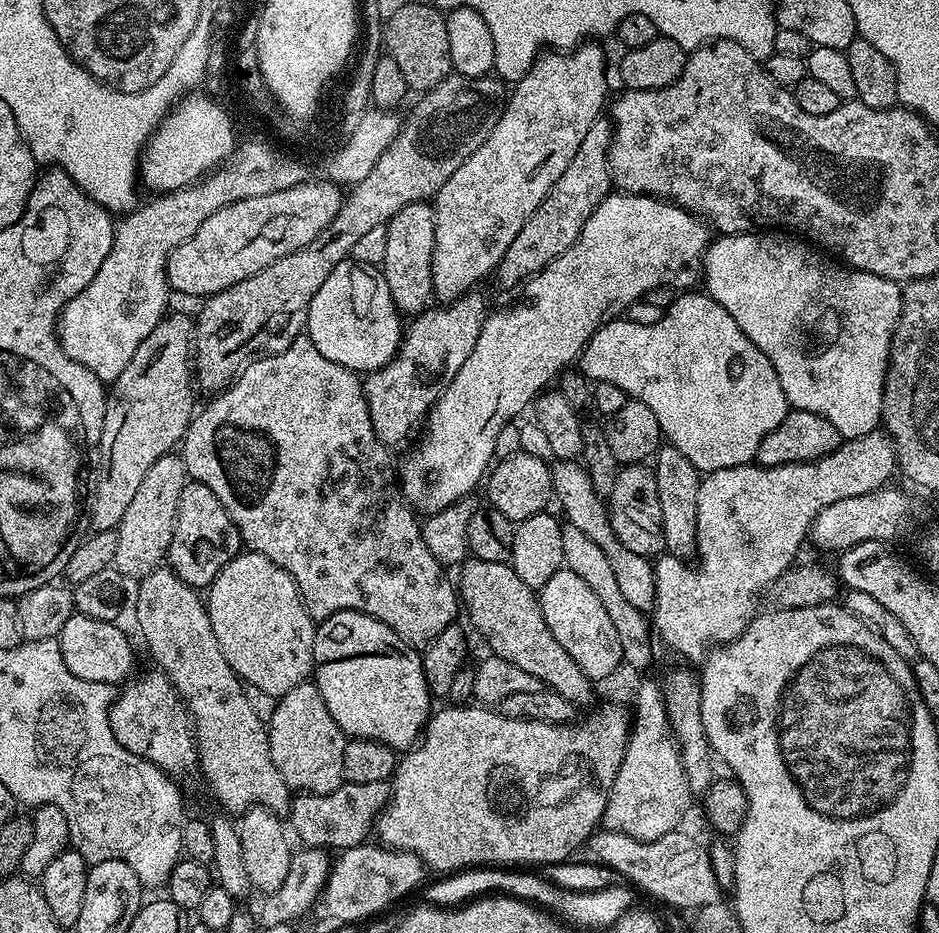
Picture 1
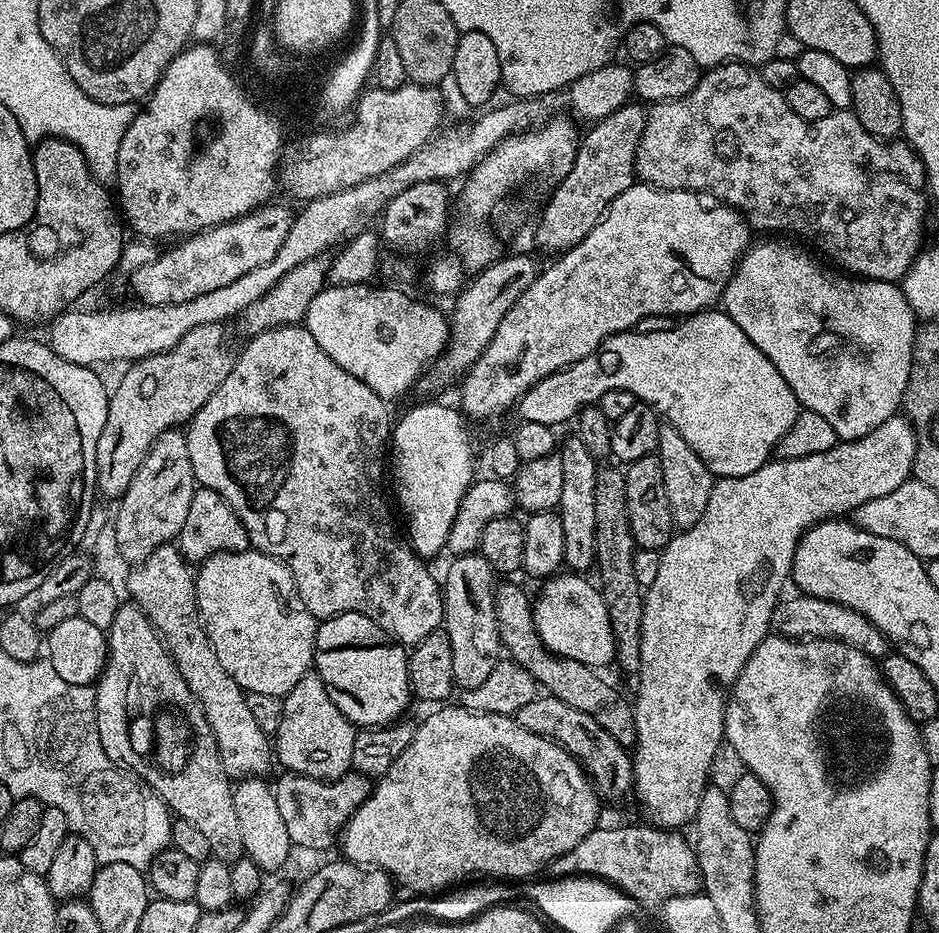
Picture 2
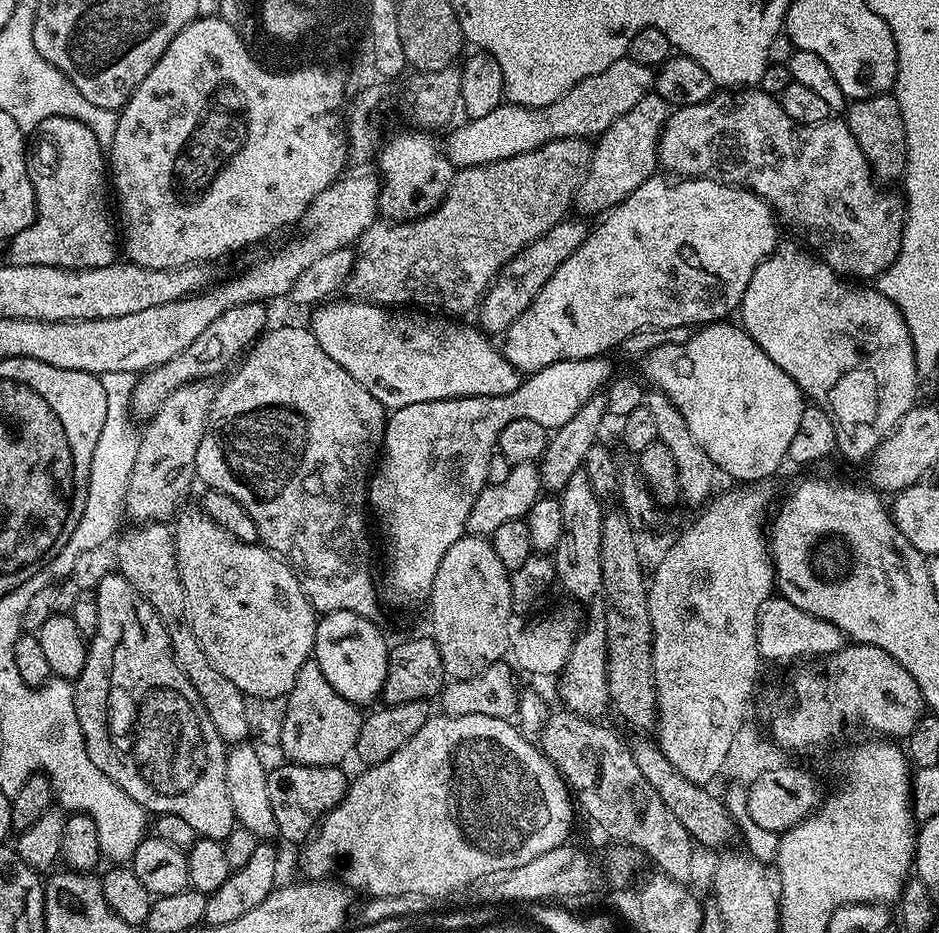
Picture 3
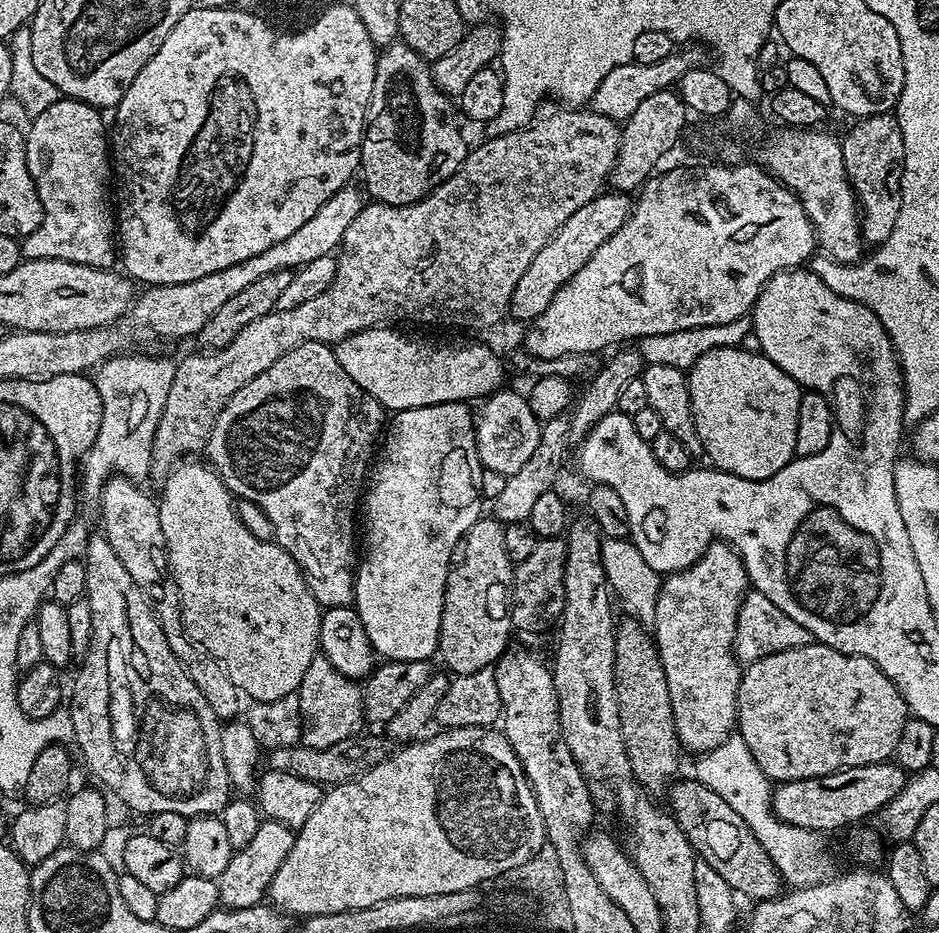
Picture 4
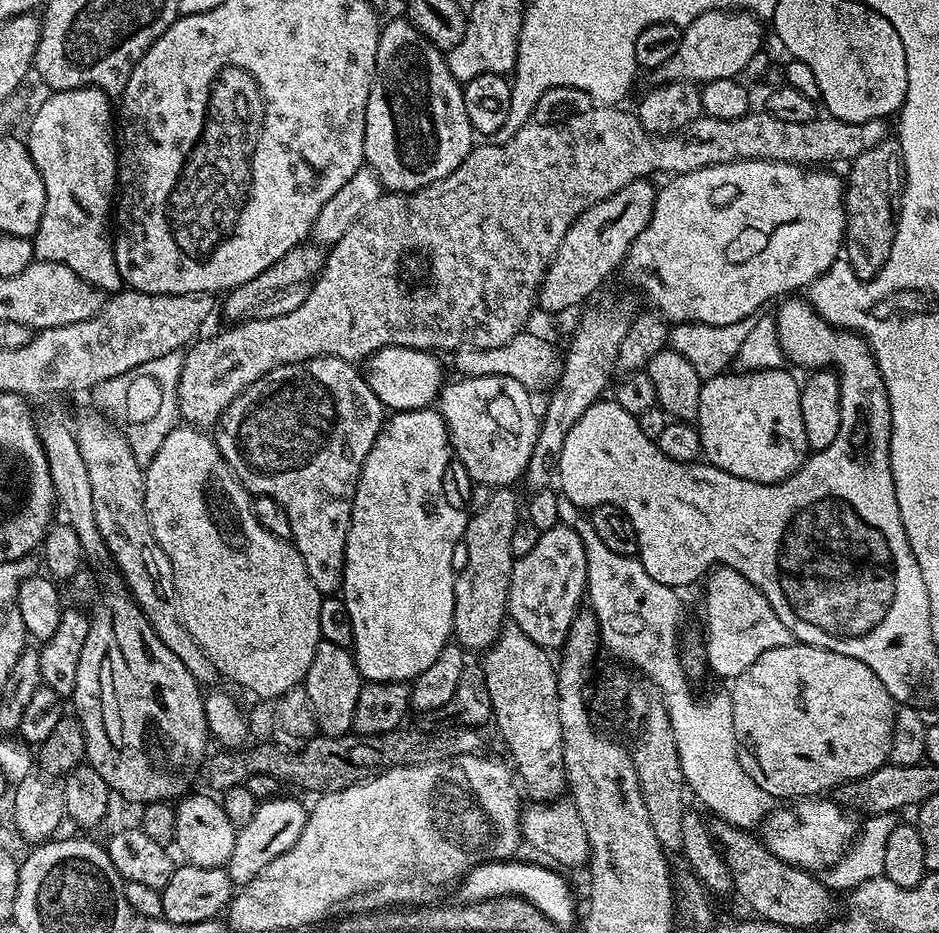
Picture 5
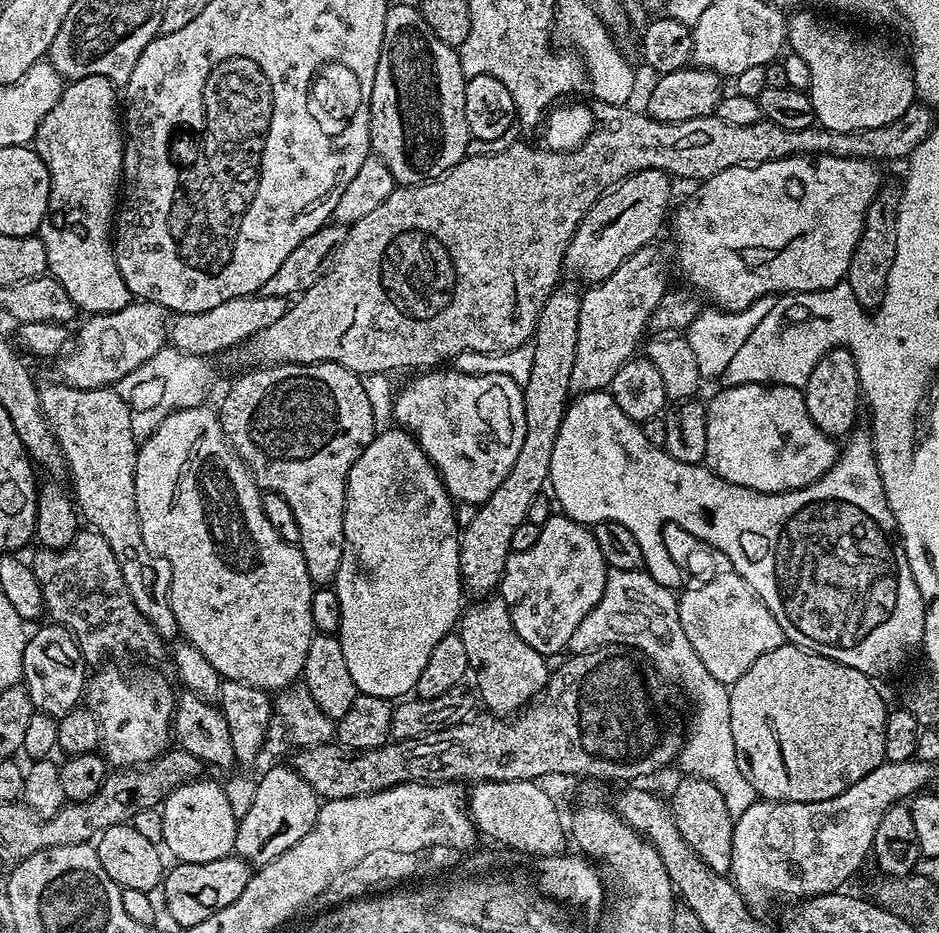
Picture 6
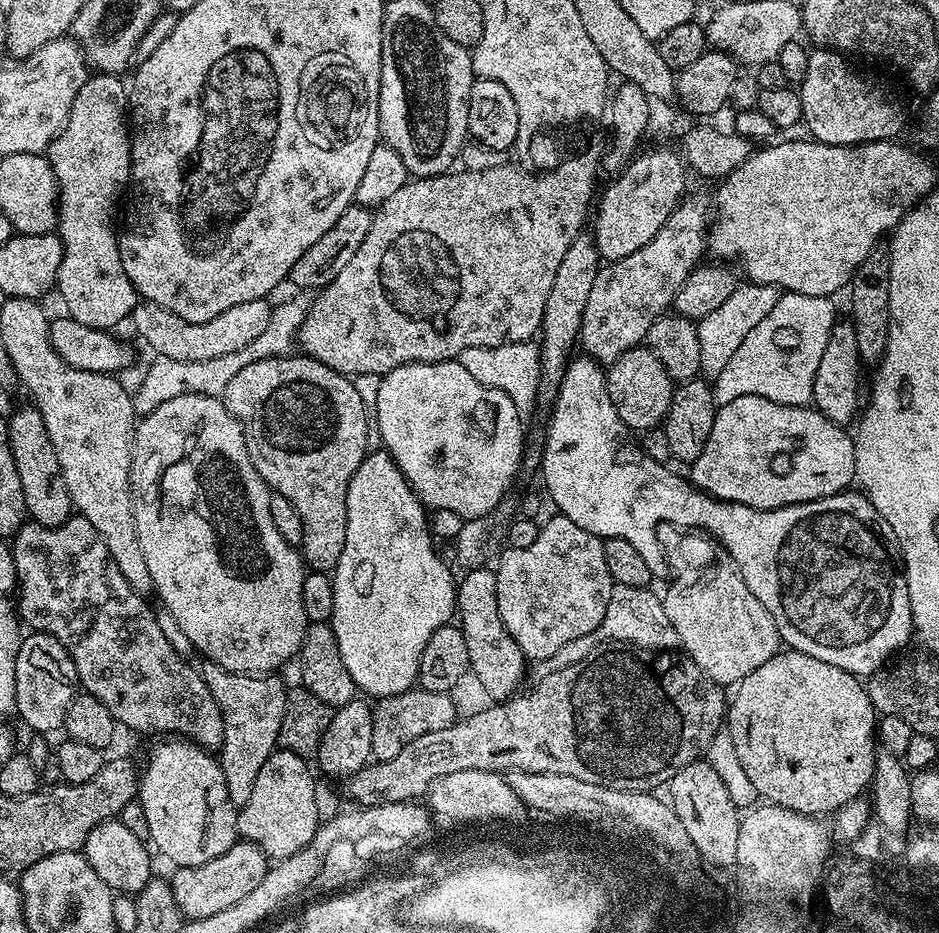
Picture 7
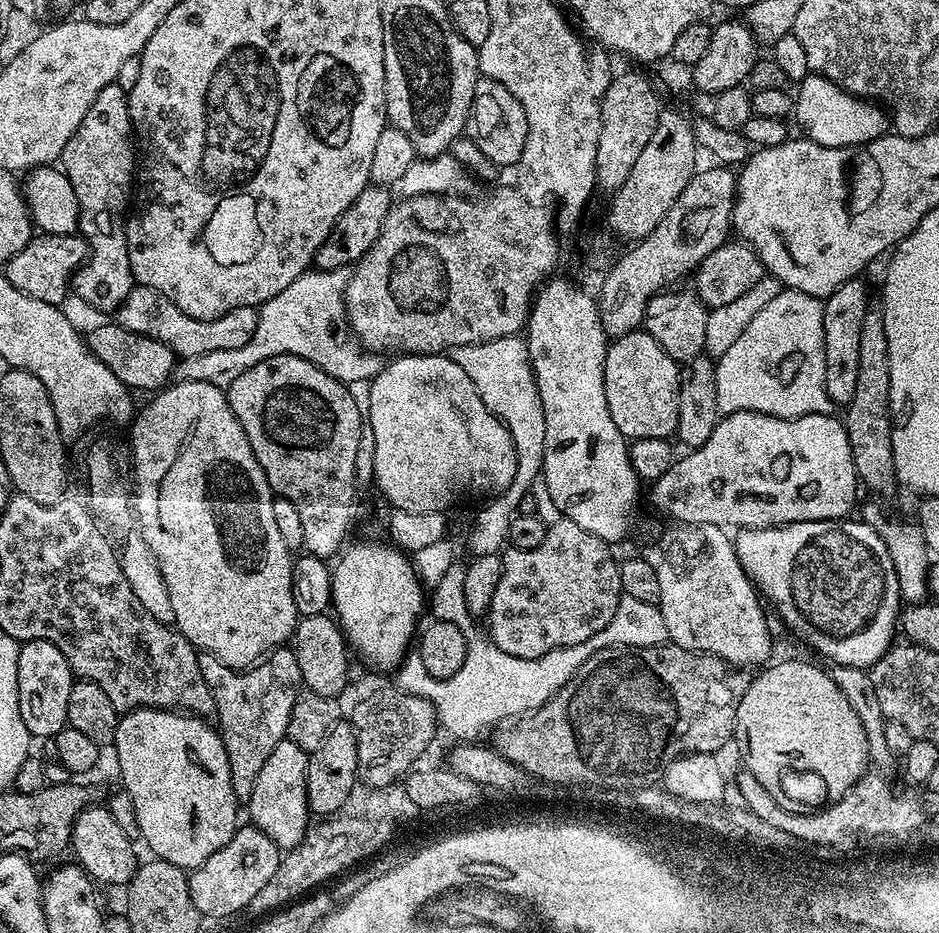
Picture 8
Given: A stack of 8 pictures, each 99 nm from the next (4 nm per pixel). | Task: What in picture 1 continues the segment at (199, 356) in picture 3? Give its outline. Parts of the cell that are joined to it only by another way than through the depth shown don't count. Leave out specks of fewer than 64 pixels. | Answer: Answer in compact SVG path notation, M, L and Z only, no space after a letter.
M173 311L165 315L163 320L146 334L142 346L130 358L126 370L111 381L110 391L104 402L104 421L100 435L99 452L96 468L96 489L93 491L90 528L92 532L111 532L119 525L122 514L126 514L126 506L138 494L138 486L142 486L142 478L146 478L146 470L158 462L158 458L171 453L172 448L181 443L188 433L188 423L192 421L194 409L197 407L194 389L194 320L184 312Z

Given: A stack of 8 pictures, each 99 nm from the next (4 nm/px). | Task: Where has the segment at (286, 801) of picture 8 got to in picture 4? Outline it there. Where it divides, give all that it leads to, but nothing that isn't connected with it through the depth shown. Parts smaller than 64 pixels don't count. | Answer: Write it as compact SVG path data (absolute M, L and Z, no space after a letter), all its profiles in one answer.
M265 819L258 826L258 834L247 846L235 849L230 858L230 866L222 870L216 880L220 904L225 909L252 908L268 896L268 888L272 884L274 874L278 874L278 866L286 862L286 854L290 854L290 846L294 846L296 832L285 825L270 819Z

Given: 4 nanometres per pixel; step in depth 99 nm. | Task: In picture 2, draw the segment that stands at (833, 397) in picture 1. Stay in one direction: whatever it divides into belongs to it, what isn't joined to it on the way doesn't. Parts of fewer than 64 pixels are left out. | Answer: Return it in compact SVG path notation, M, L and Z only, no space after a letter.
M764 238L761 244L753 243L744 253L744 257L737 264L736 272L730 278L724 291L723 311L728 313L731 320L738 322L738 326L742 326L746 338L750 338L750 342L754 342L754 346L758 346L758 350L762 350L762 354L766 354L766 358L770 358L770 362L774 362L778 374L782 374L782 378L786 378L790 390L794 390L796 401L800 404L801 409L814 414L822 414L822 418L826 418L826 422L830 422L830 426L834 426L836 435L841 441L860 440L866 434L870 434L870 430L882 426L882 422L886 422L886 418L897 415L901 411L906 386L910 382L912 344L916 340L918 317L912 311L908 299L904 297L903 287L899 283L890 280L853 278L851 275L841 274L831 267L823 268L810 253L803 252L802 249L795 248L792 244L783 244L780 240L783 239Z

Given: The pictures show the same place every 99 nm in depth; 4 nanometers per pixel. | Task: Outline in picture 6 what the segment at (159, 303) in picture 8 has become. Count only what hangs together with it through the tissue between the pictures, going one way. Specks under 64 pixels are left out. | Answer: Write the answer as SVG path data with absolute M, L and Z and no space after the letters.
M239 296L230 298L230 302L222 302L222 306L214 306L214 310L206 310L198 314L180 314L170 324L170 344L180 352L191 356L212 358L215 352L224 352L227 348L243 345L258 330L266 330L273 322L278 322L290 304L283 296Z

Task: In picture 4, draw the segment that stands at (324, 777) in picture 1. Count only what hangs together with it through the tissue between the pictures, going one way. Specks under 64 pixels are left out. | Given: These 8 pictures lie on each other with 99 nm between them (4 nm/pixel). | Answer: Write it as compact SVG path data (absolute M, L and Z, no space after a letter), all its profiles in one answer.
M317 654L306 674L302 674L298 706L302 721L302 742L308 748L325 748L343 740L351 740L361 731L359 728L366 724L363 687L344 674L338 674L330 658L322 654Z

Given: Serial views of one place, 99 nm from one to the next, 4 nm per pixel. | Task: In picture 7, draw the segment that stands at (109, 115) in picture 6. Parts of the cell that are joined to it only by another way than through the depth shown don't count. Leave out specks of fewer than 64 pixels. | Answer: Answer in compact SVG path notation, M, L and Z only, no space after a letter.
M92 74L89 75L88 81L82 86L82 90L78 90L78 94L74 98L74 102L70 106L70 114L68 121L61 128L59 134L49 142L47 150L47 158L50 166L54 170L54 178L56 179L56 191L58 193L58 203L56 206L56 226L55 233L60 237L64 253L62 254L62 264L58 266L58 278L56 279L55 291L60 292L60 296L64 299L63 311L67 315L73 316L78 322L82 322L82 326L90 326L91 328L102 328L105 330L115 329L115 324L120 324L129 319L132 311L136 309L138 297L134 286L130 282L130 278L126 278L126 270L122 270L122 258L120 257L120 241L118 239L118 212L116 216L116 203L120 200L120 191L127 189L130 184L132 174L132 146L130 143L130 124L126 119L128 112L128 88L126 87L119 75L116 74Z

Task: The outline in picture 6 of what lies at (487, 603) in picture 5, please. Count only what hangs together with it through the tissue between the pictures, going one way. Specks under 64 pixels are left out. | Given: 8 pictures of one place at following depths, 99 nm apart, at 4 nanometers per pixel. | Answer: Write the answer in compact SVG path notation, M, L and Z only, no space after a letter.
M557 283L556 289L546 298L546 306L542 306L542 314L538 314L536 331L532 334L530 341L534 350L534 363L530 366L530 378L522 385L524 389L526 434L522 447L518 450L518 458L514 466L510 466L510 474L502 478L502 486L486 498L484 504L479 505L470 521L470 526L466 526L460 533L460 572L463 585L476 594L488 594L495 591L505 572L508 556L512 552L510 538L514 535L514 526L522 526L522 522L527 520L527 510L530 504L540 493L545 491L549 483L550 458L554 454L554 442L558 438L558 430L562 426L564 411L569 406L570 393L570 373L574 370L574 350L578 350L578 310L580 309L581 293L576 292L577 285Z

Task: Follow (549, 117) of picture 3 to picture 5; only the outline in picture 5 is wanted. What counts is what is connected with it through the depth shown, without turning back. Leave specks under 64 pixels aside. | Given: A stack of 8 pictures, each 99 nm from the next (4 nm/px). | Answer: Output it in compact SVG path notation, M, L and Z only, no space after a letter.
M714 10L694 18L694 22L683 25L682 42L678 42L678 54L662 62L662 66L654 69L654 78L656 84L673 84L682 82L683 84L695 84L703 86L714 82L718 78L736 78L743 73L744 67L753 58L754 54L762 51L760 44L764 40L764 28L759 19L750 12L739 10Z

